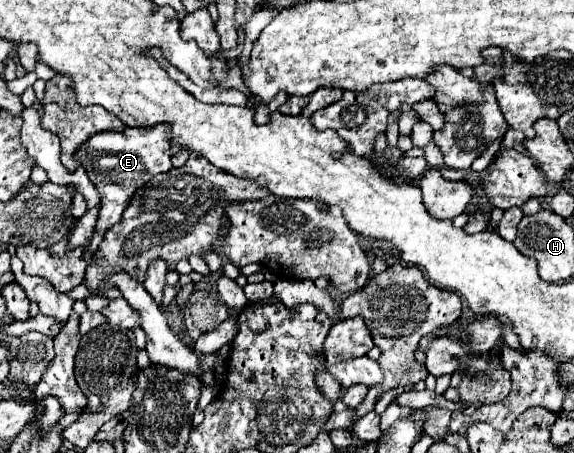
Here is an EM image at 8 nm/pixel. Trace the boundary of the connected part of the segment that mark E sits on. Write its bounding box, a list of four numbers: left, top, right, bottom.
[78,125,172,261]

